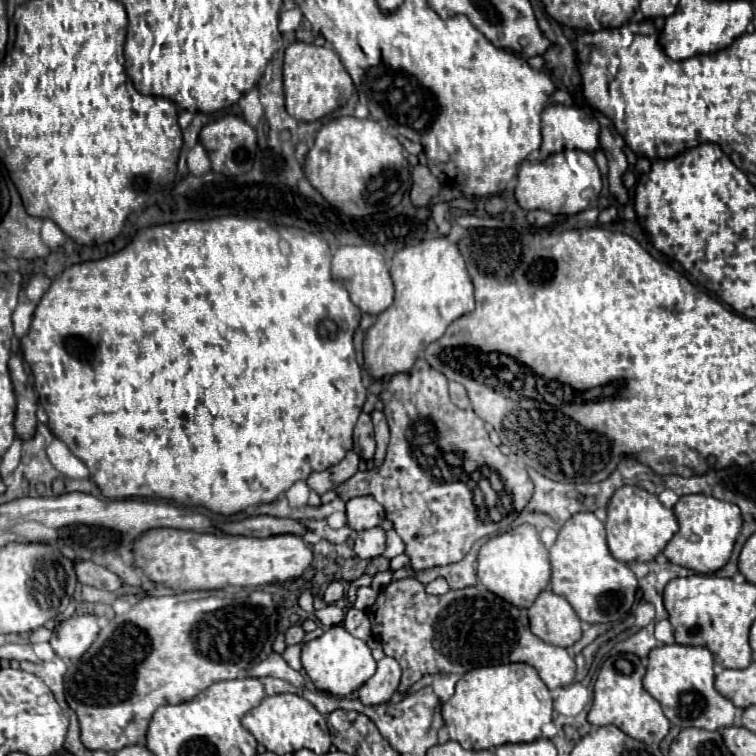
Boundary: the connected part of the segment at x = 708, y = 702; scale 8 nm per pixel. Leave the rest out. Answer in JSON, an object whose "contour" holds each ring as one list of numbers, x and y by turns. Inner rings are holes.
{"contour":[[664,644,650,650,644,676,644,690,660,702,664,716,670,720,672,726,720,730,734,724,734,704,714,688,714,660,708,648]]}

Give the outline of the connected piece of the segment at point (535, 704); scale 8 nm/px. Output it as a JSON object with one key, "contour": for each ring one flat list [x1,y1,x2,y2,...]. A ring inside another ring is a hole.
{"contour":[[500,664,474,668,456,682,454,696,442,704,442,718,448,726,450,738,466,750,496,748,508,742,534,742,542,736,540,728,552,720,552,694,530,664]]}

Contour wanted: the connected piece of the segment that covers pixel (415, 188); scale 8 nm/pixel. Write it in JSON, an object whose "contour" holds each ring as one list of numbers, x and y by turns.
{"contour":[[418,164,414,170,412,170,412,192,410,192,410,198,412,198,412,204,416,206,426,206,434,196,438,196,440,192,440,182,430,174,428,166,422,166]]}

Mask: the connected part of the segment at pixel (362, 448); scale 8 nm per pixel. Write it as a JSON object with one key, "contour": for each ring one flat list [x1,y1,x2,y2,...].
{"contour":[[360,414,356,426,354,426,354,452,362,458,362,460,372,460,374,456,374,448,376,448,376,442,374,442,374,430,372,430,372,420,370,420,370,414]]}

